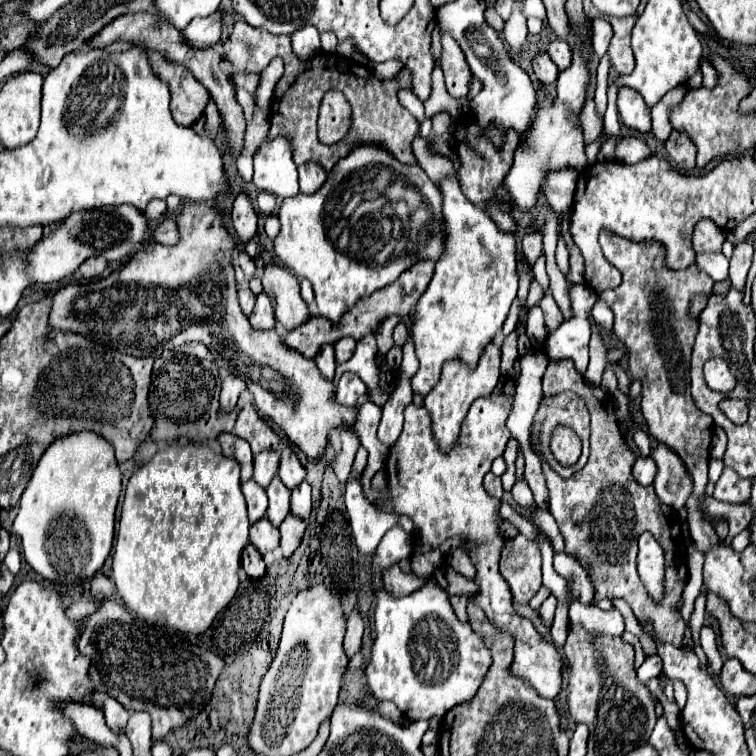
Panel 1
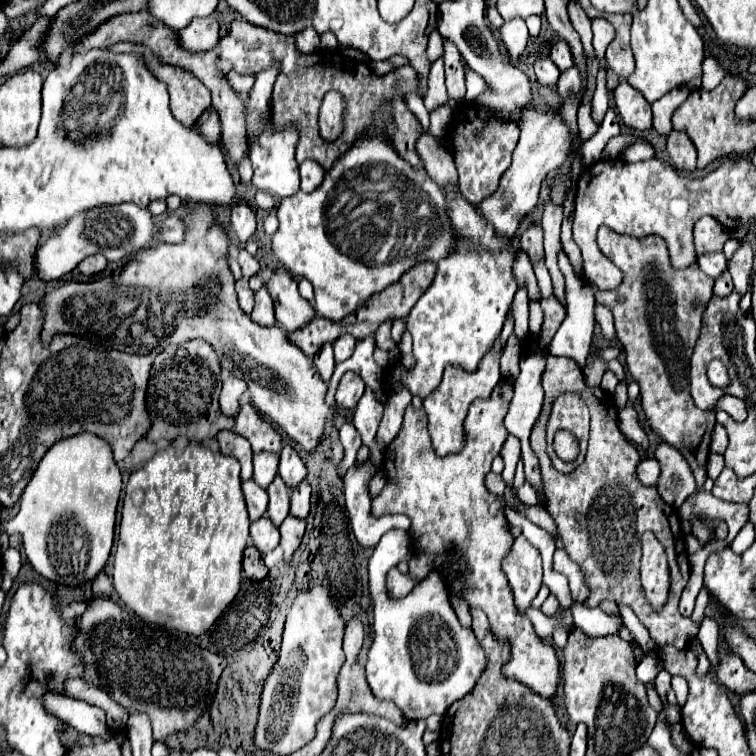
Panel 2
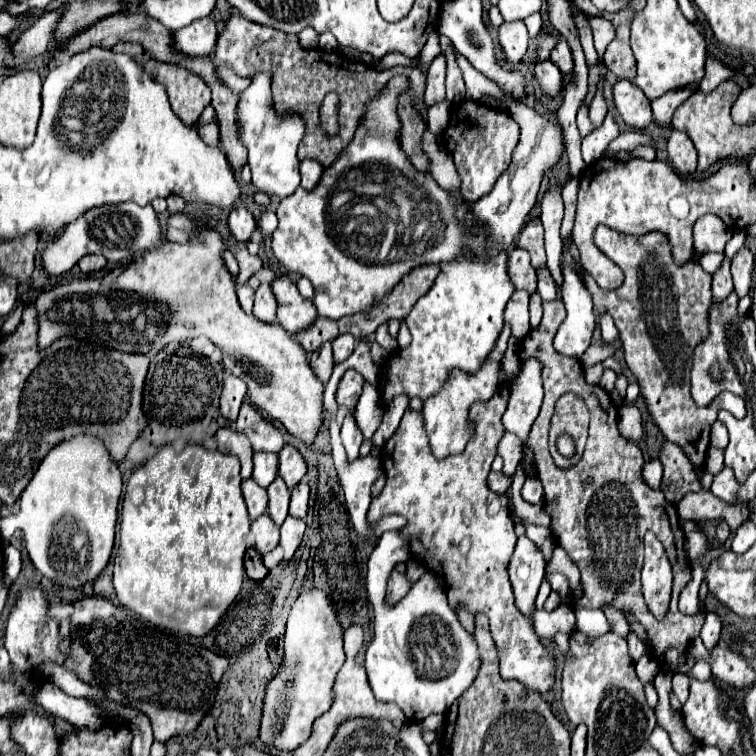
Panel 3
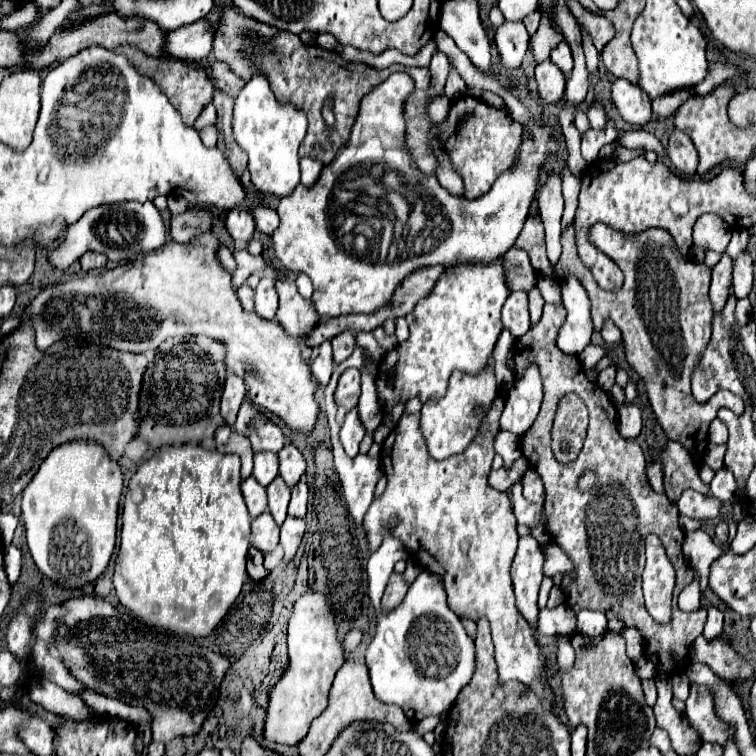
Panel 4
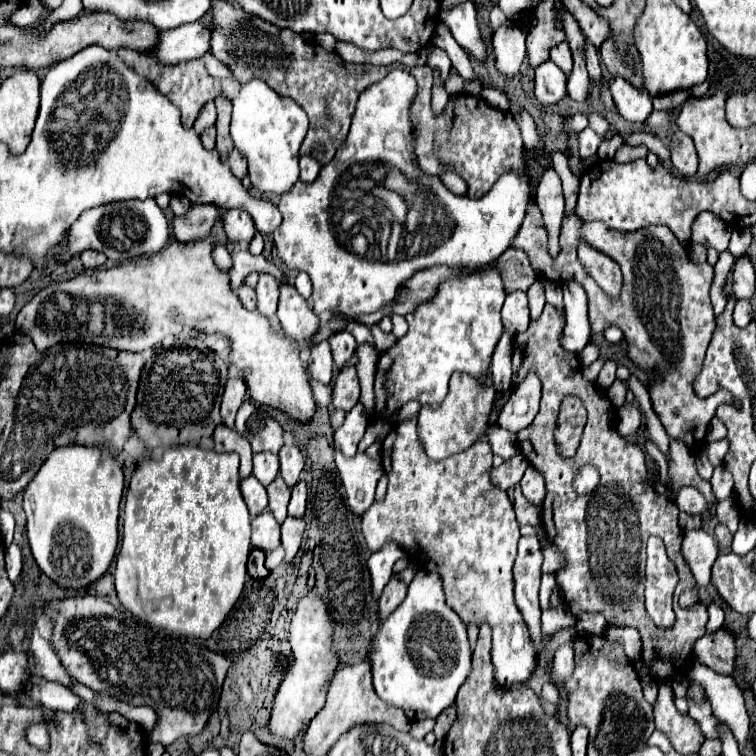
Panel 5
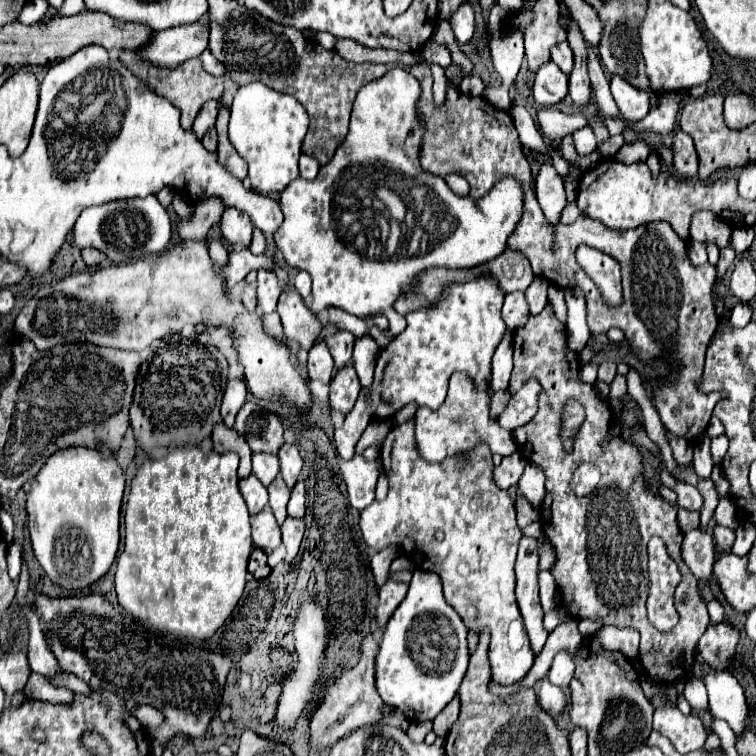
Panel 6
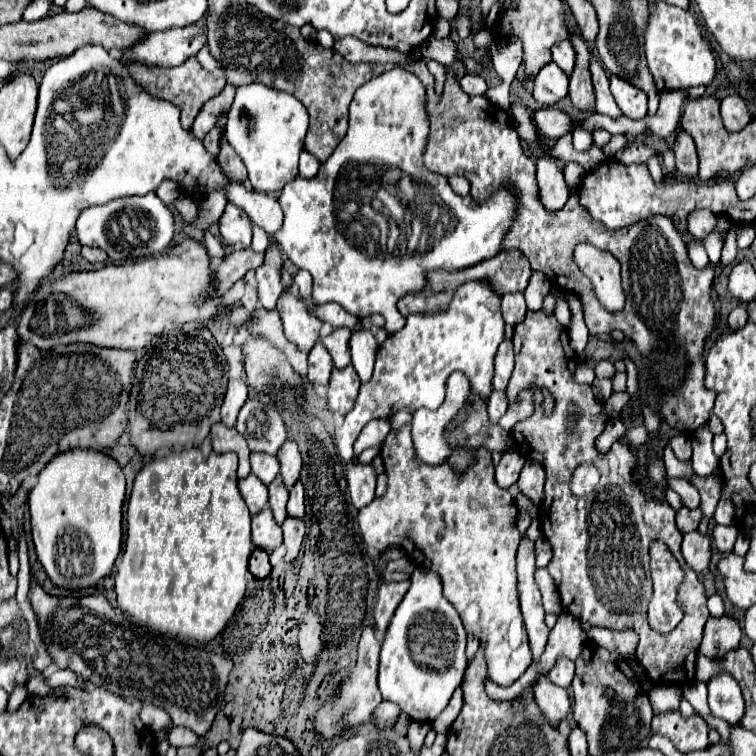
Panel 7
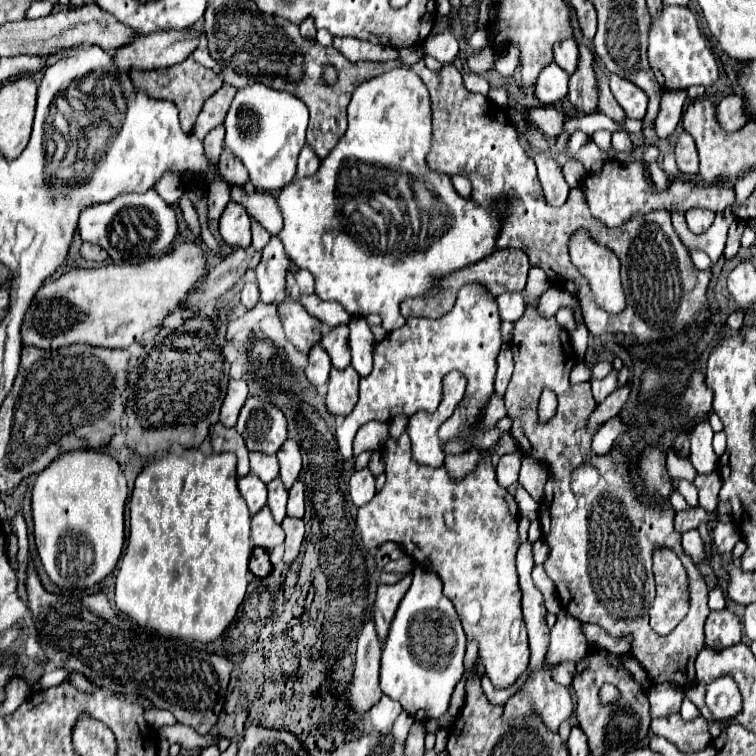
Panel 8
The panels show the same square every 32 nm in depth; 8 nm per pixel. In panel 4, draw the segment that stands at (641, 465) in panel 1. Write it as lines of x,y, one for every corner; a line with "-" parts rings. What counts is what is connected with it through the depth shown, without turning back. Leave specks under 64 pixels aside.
654,462
654,464
650,464
648,468
646,468
646,472
648,472
648,482
650,486
655,491
658,488
659,491
663,490
663,471
662,467
658,462

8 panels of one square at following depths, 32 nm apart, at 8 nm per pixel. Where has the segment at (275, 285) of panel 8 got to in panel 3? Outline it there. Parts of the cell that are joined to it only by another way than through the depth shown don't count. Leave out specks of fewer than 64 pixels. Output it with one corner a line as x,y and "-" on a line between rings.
260,282
256,290
254,302
254,316
262,322
276,322
276,296
272,292
272,282

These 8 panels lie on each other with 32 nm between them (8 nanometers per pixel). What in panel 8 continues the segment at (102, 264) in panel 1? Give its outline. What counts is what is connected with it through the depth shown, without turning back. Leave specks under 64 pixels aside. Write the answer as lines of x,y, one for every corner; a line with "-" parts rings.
82,244
80,254
82,254
82,258
88,260
88,262
98,262
98,264
102,264
104,260
108,260
108,252
104,252
104,248
100,248
100,246
96,246
96,244

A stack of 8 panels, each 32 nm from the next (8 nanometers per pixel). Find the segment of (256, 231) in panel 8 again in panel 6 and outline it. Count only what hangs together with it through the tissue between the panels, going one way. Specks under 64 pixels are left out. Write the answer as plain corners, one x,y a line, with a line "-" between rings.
254,228
254,238
252,238
252,244
250,244
250,250
254,254
262,254
266,250
266,236
260,228

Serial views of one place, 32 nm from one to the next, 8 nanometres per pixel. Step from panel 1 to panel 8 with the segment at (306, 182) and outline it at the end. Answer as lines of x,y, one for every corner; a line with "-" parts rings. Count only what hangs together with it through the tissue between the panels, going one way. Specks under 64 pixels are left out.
306,144
306,146
300,150
298,166
296,166
296,176
294,176
294,178
298,180
298,178
306,178
306,176
316,174
318,164
320,164
320,158
318,158
316,152
312,152
312,148

